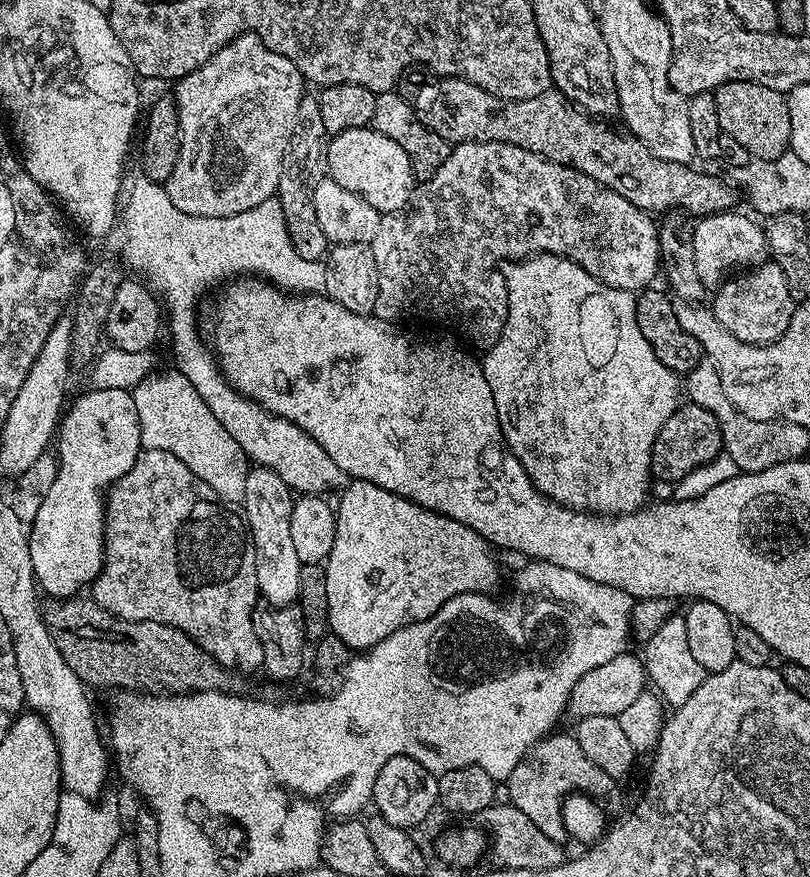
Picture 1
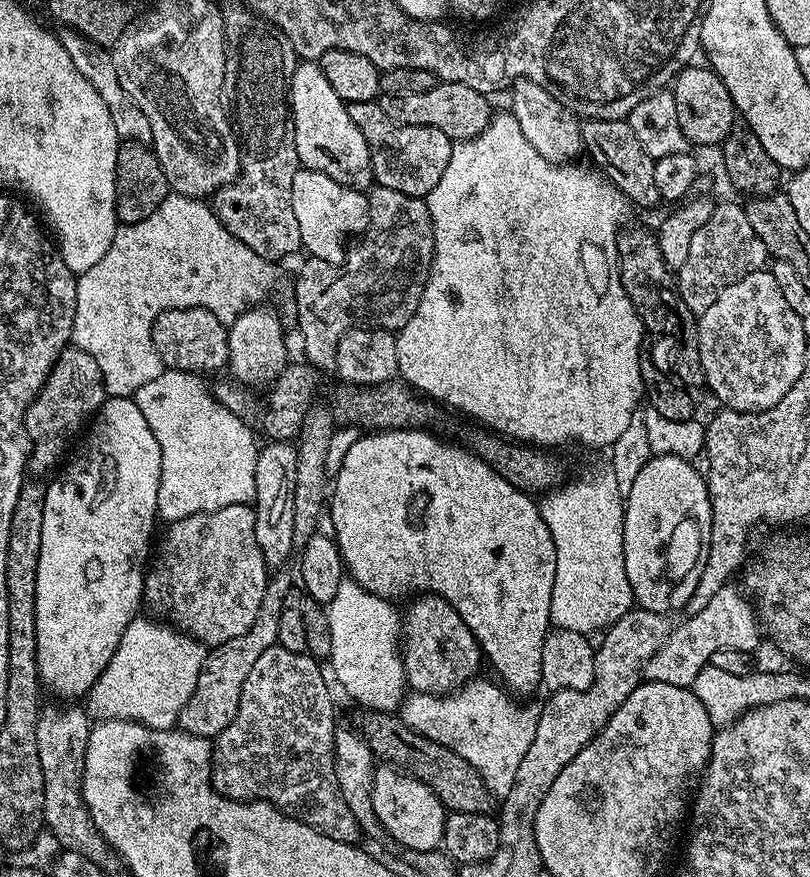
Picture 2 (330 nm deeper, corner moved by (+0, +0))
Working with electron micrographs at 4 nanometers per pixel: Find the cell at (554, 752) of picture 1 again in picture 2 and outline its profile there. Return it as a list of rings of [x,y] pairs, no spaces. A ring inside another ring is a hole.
[[[420,594],[412,602],[408,613],[405,611],[402,616],[402,655],[406,684],[413,692],[443,696],[462,687],[479,673],[476,671],[480,668],[480,660],[482,664],[480,643],[474,638],[470,626],[466,626],[462,618],[458,618],[458,610],[454,610],[454,606],[450,606],[450,602],[446,602],[441,596]]]

